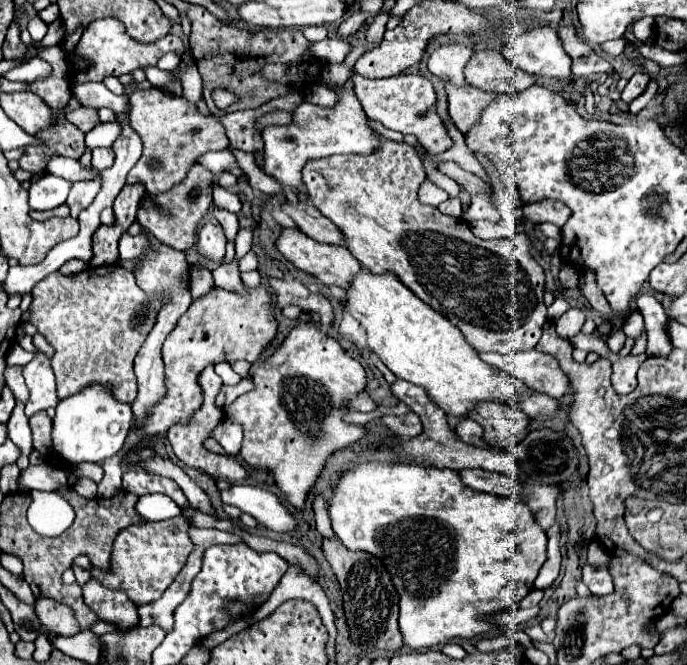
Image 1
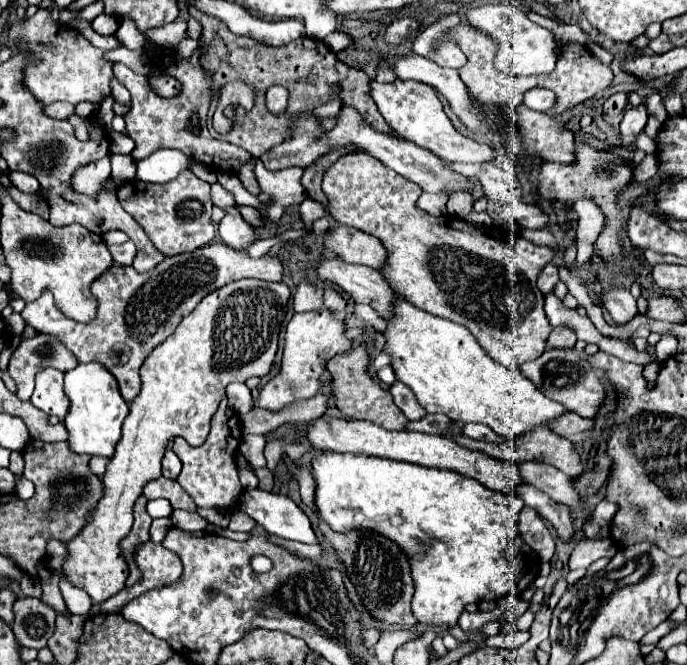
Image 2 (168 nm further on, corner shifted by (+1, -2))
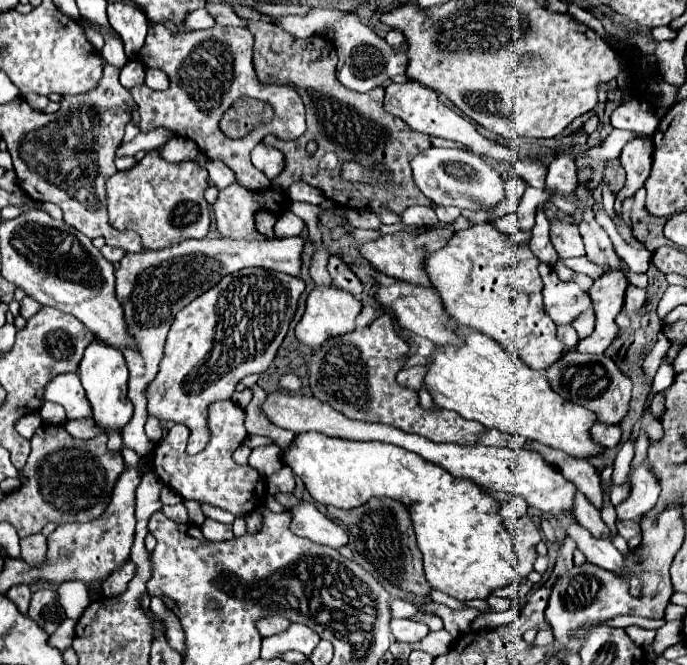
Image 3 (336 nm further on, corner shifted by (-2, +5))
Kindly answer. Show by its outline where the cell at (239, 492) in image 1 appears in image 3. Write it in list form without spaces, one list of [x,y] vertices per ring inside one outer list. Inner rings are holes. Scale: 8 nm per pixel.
[[[299,501],[297,505],[293,505],[285,511],[291,513],[289,527],[295,535],[311,539],[311,541],[321,543],[321,545],[329,545],[333,549],[347,545],[349,537],[345,533],[345,527],[327,519],[323,513],[319,513],[315,509],[315,505],[311,505],[307,501]]]

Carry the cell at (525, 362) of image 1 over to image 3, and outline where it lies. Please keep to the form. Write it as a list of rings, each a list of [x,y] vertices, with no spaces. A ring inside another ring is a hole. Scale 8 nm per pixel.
[[[577,349],[565,351],[559,361],[555,361],[551,367],[547,367],[545,377],[555,393],[565,397],[567,401],[575,401],[577,405],[585,405],[589,411],[597,415],[601,423],[619,423],[627,409],[631,399],[631,381],[617,369],[613,359],[605,355],[589,355],[579,353]]]

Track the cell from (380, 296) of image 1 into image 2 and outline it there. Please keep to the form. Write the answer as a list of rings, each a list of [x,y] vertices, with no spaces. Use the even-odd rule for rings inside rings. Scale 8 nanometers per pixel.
[[[402,298],[396,300],[396,312],[386,322],[388,322],[388,330],[384,332],[386,350],[392,356],[392,368],[396,372],[396,378],[416,394],[418,402],[426,412],[438,412],[438,414],[442,412],[450,420],[456,420],[460,424],[462,422],[486,424],[504,438],[516,438],[526,432],[532,432],[534,428],[548,428],[552,420],[560,418],[562,412],[566,412],[562,404],[546,398],[522,372],[508,370],[502,364],[494,362],[484,352],[484,348],[480,348],[480,342],[462,324],[448,322],[444,318],[428,314]]]

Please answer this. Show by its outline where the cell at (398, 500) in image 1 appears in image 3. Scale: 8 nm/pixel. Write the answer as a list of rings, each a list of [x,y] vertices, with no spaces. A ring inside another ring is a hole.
[[[319,433],[297,435],[293,447],[283,453],[283,461],[303,479],[307,491],[317,503],[333,505],[337,509],[355,509],[365,505],[371,497],[389,497],[403,503],[409,509],[415,527],[417,543],[425,561],[425,577],[431,589],[439,589],[459,601],[471,601],[487,599],[493,589],[507,587],[519,579],[513,569],[515,553],[511,535],[499,515],[499,501],[495,501],[495,497],[491,497],[481,485],[465,477],[453,477],[447,469],[389,443],[355,443]]]

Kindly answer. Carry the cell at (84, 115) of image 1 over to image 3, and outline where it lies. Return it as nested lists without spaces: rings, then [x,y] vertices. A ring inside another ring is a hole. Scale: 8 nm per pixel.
[[[29,93],[29,95],[26,95],[25,101],[26,102],[28,101],[28,104],[33,109],[40,110],[40,111],[43,111],[45,107],[48,105],[48,103],[50,102],[47,96],[41,96],[35,93]]]

